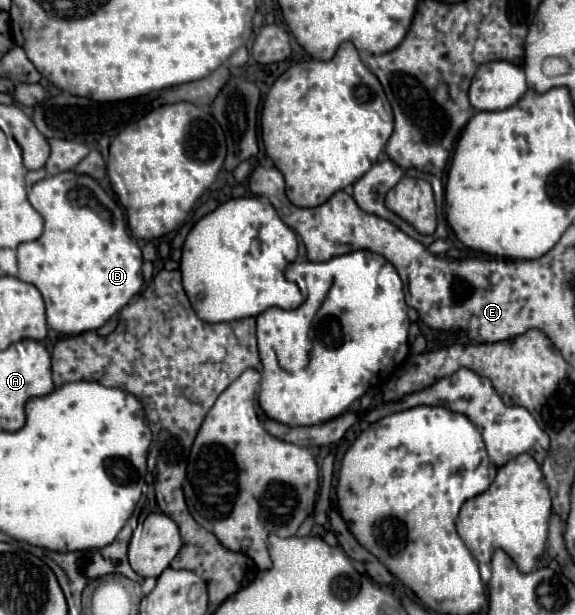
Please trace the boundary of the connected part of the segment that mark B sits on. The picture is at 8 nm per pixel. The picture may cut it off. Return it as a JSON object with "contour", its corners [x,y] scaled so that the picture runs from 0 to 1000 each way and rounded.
{"contour":[[[129,278],[101,281],[59,298],[49,327],[73,350],[77,379],[63,392],[31,398],[31,454],[56,460],[73,476],[87,535],[111,545],[174,535],[233,480],[240,480],[250,463],[247,408],[219,376],[216,340],[170,301],[170,294]]]}

